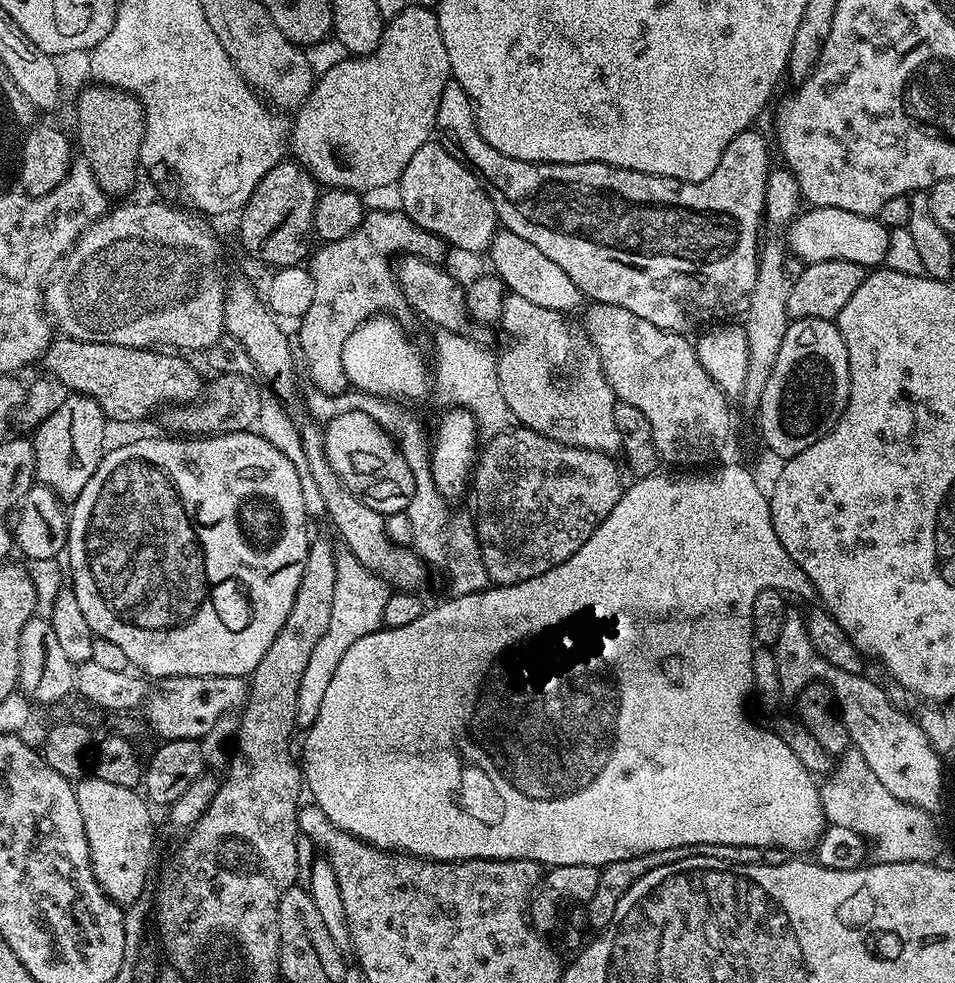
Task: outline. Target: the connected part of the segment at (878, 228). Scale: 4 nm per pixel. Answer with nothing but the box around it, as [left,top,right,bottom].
[786,208,889,270]

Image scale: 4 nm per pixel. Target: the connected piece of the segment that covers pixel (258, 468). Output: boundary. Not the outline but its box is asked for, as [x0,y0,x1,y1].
[66,430,310,677]

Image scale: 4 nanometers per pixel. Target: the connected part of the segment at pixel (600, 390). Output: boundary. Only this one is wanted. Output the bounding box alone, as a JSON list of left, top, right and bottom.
[496,295,622,454]

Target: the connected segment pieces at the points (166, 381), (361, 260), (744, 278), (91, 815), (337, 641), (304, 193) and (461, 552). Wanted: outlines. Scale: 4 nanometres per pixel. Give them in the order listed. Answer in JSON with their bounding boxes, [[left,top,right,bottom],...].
[[42,338,202,421],[298,211,446,395],[436,78,770,334],[74,774,156,906],[296,550,389,730],[239,162,318,269],[360,396,486,596]]

